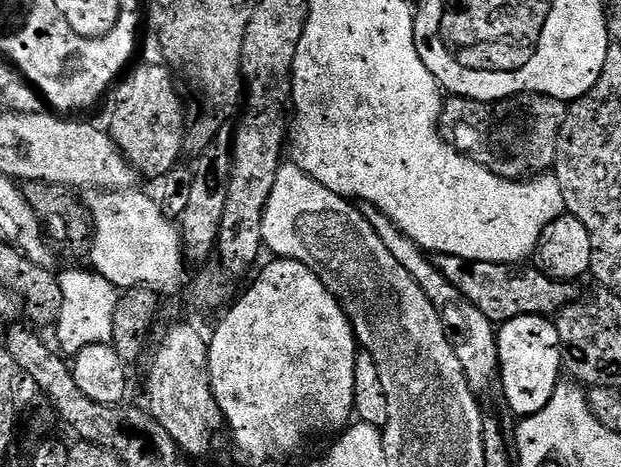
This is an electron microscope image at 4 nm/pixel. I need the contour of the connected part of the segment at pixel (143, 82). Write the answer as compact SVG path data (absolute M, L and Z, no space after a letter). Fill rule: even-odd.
M158 62L149 69L135 68L112 89L113 117L107 123L107 131L142 177L162 178L182 159L187 131L185 104L173 85L174 73L164 63Z

